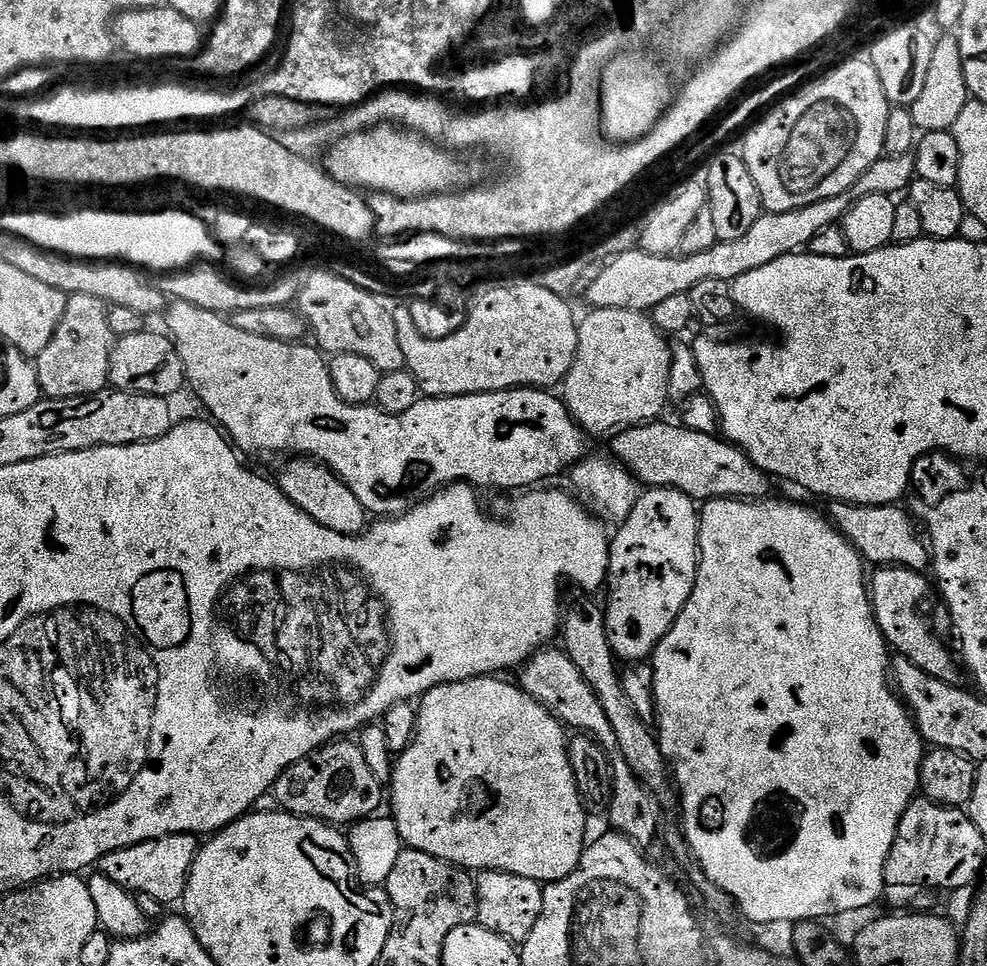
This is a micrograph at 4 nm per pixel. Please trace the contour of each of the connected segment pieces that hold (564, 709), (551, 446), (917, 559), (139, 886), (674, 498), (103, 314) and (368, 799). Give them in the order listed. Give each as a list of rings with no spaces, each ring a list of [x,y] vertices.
[[[541,650],[523,665],[519,673],[519,687],[523,688],[526,694],[530,694],[544,708],[547,708],[561,724],[569,729],[575,730],[580,734],[587,734],[593,740],[605,746],[612,746],[616,743],[615,732],[610,724],[610,718],[607,717],[606,710],[602,708],[602,702],[590,690],[586,678],[578,674],[578,666],[570,662],[568,653],[563,650],[557,652],[548,652],[552,650]]]
[[[181,300],[167,305],[167,316],[169,328],[167,328],[167,331],[174,337],[176,349],[182,358],[187,383],[190,388],[192,384],[197,398],[208,407],[209,414],[207,413],[207,415],[227,433],[231,443],[241,453],[249,452],[252,456],[276,456],[279,452],[289,452],[287,455],[292,458],[299,456],[315,458],[321,464],[326,465],[327,468],[331,468],[337,476],[342,477],[347,482],[350,490],[354,490],[358,502],[362,502],[362,506],[369,514],[375,514],[380,518],[395,518],[403,512],[409,512],[415,504],[422,503],[433,492],[438,492],[450,484],[467,482],[480,490],[485,490],[484,488],[520,488],[516,490],[528,490],[533,486],[543,485],[548,482],[543,482],[543,480],[548,480],[551,476],[558,475],[559,472],[565,471],[564,473],[567,473],[575,468],[581,460],[585,459],[590,452],[590,449],[588,449],[589,437],[584,429],[576,423],[576,419],[570,414],[567,404],[557,393],[555,396],[555,391],[552,390],[543,388],[507,388],[501,392],[475,392],[469,396],[433,396],[420,399],[417,404],[410,406],[410,410],[395,416],[375,406],[347,404],[338,394],[338,390],[334,390],[334,382],[330,378],[330,370],[328,369],[329,361],[326,359],[325,353],[311,343],[297,342],[291,344],[290,342],[278,342],[274,338],[258,338],[258,334],[246,334],[242,330],[238,330],[238,326],[234,326],[231,319],[225,318],[219,312],[198,310],[198,306],[190,306],[190,302],[182,302]]]
[[[836,502],[831,505],[830,519],[872,566],[895,566],[909,568],[915,572],[927,573],[930,568],[930,544],[916,529],[912,516],[906,509],[896,504],[866,506]]]
[[[195,835],[163,836],[157,840],[147,840],[141,844],[131,844],[103,856],[98,862],[99,875],[118,882],[133,894],[151,894],[165,906],[183,901],[188,885],[188,875],[200,851],[201,841]]]
[[[649,487],[636,503],[636,508],[627,520],[615,529],[610,550],[608,567],[608,604],[606,603],[606,626],[612,653],[620,662],[644,662],[656,651],[674,626],[678,614],[686,606],[696,585],[696,575],[700,569],[700,508],[677,488]]]
[[[74,294],[68,297],[68,305],[62,314],[62,322],[58,322],[58,330],[54,330],[54,338],[50,338],[50,346],[35,357],[36,373],[40,382],[40,391],[49,400],[69,400],[79,396],[93,396],[109,387],[112,349],[118,339],[110,328],[108,321],[109,305],[105,301],[94,298],[94,294]]]
[[[341,738],[287,768],[278,778],[274,795],[277,805],[294,816],[311,816],[333,826],[351,826],[381,811],[380,803],[383,800],[385,803],[386,792],[380,789],[380,784],[381,777],[370,770],[359,743]]]

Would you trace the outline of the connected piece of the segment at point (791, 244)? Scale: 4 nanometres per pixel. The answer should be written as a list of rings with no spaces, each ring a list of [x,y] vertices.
[[[885,155],[878,162],[874,162],[874,166],[870,166],[870,170],[866,170],[866,174],[862,174],[862,178],[858,178],[858,182],[850,191],[844,192],[842,195],[835,196],[834,198],[826,198],[822,202],[814,202],[810,206],[802,206],[798,210],[764,212],[758,218],[758,222],[754,222],[754,226],[750,226],[750,231],[747,234],[742,234],[742,238],[734,238],[734,242],[721,240],[708,250],[700,254],[690,254],[689,256],[681,254],[674,256],[651,256],[639,250],[623,252],[621,256],[611,257],[610,262],[605,263],[597,271],[596,275],[593,276],[590,285],[590,293],[592,292],[592,295],[588,298],[589,305],[592,308],[621,308],[622,310],[647,313],[654,306],[658,306],[658,302],[662,302],[674,294],[682,294],[683,292],[691,294],[694,286],[698,286],[698,282],[706,282],[710,278],[737,280],[738,278],[742,278],[742,274],[750,274],[750,270],[762,270],[762,266],[766,266],[769,262],[774,262],[778,258],[803,253],[807,249],[808,244],[814,242],[814,238],[819,232],[826,230],[826,226],[840,224],[844,219],[844,215],[852,209],[852,205],[862,198],[866,198],[870,194],[895,197],[897,195],[896,192],[907,193],[915,176],[916,161],[912,156]]]

